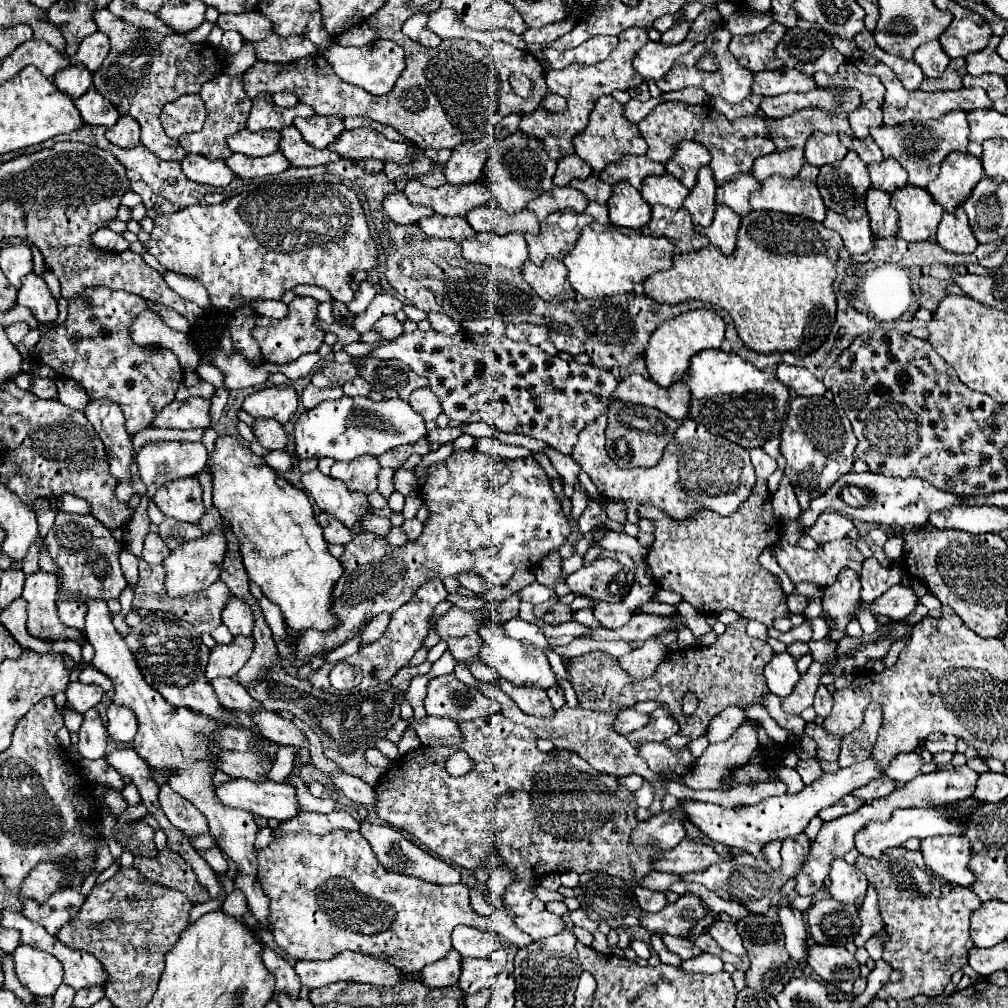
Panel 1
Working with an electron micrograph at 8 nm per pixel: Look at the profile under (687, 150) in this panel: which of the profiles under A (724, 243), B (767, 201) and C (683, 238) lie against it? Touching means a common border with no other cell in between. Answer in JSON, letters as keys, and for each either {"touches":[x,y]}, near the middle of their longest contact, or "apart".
{"A":"apart","B":"apart","C":"apart"}

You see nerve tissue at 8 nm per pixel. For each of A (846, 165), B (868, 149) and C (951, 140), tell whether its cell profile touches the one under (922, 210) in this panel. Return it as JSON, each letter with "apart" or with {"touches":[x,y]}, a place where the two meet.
{"A":"apart","B":"apart","C":{"touches":[916,186]}}

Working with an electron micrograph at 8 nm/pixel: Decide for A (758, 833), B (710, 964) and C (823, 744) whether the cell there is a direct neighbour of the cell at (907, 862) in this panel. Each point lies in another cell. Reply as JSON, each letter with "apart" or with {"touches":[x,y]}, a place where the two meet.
{"A":"apart","B":"apart","C":"apart"}

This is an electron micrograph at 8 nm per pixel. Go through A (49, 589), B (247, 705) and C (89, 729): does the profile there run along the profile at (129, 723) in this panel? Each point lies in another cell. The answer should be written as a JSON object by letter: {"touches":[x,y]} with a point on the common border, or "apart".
{"A":"apart","B":"apart","C":{"touches":[107,732]}}

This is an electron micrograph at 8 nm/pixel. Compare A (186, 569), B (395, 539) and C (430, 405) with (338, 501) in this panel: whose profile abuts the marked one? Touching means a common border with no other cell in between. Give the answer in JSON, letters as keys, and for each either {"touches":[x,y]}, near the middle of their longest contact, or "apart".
{"A":"apart","B":"apart","C":"apart"}

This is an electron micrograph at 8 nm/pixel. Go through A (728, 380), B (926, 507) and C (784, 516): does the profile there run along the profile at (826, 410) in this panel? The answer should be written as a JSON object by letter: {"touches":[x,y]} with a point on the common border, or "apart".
{"A":{"touches":[785,418]},"B":{"touches":[840,478]},"C":{"touches":[794,492]}}

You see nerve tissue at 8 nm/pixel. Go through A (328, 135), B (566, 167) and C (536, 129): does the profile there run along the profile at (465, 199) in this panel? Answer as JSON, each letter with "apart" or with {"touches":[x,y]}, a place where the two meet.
{"A":"apart","B":"apart","C":"apart"}

